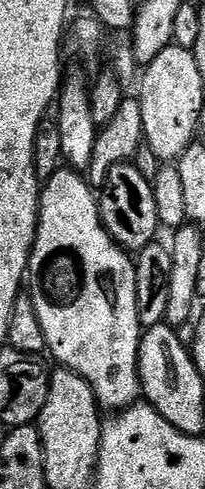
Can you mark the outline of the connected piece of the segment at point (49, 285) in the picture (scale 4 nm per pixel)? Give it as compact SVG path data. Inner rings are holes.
M58 169L41 187L41 208L37 218L37 236L29 258L27 294L39 313L48 354L58 359L62 368L79 373L91 385L98 404L116 413L132 407L141 395L137 362L143 328L137 312L134 256L119 246L101 220L101 204L89 180L80 171Z

